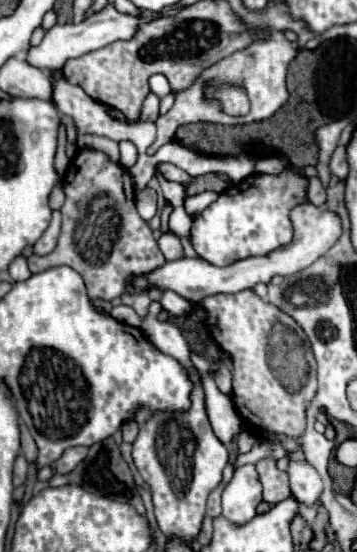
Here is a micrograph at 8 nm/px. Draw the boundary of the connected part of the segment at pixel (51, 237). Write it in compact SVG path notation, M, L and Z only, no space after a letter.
M53 211L53 217L51 217L51 223L49 223L47 231L33 245L33 253L35 255L47 255L47 253L51 253L53 247L57 245L59 231L61 231L61 213L59 211Z

